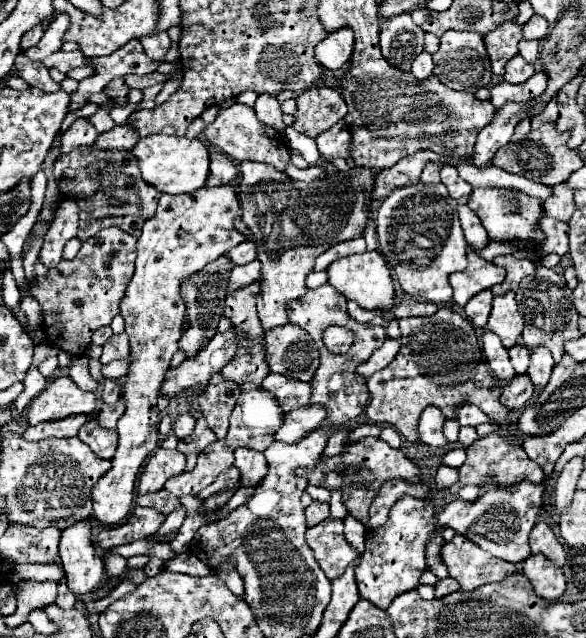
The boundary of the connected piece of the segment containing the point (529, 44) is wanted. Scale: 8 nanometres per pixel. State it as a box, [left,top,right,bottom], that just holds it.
[519,39,539,63]

